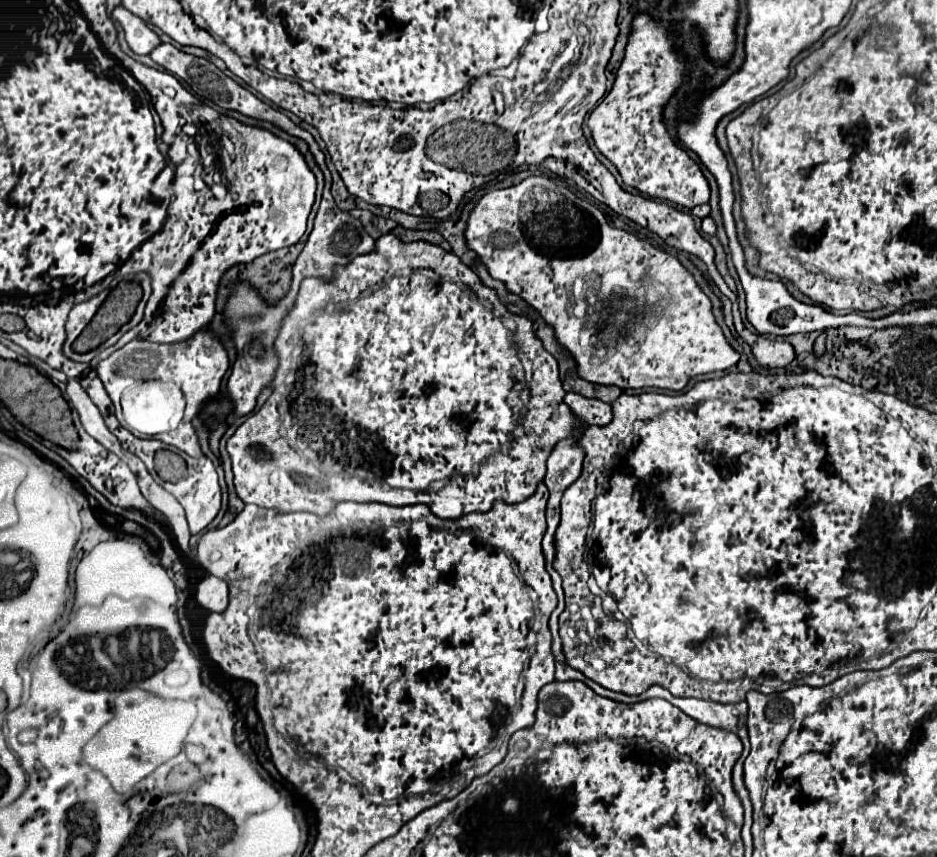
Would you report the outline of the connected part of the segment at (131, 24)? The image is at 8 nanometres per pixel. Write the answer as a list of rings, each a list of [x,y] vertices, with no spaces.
[[[119,6],[119,8],[113,10],[113,18],[121,22],[121,26],[125,30],[125,40],[127,40],[129,48],[135,54],[149,56],[161,44],[161,38],[151,28],[147,28],[147,24],[141,18],[133,16],[123,6]]]

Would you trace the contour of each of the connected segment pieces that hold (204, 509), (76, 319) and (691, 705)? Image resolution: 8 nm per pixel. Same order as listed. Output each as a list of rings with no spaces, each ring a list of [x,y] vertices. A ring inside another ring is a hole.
[[[179,452],[185,462],[187,462],[187,474],[181,482],[177,484],[171,484],[171,482],[163,482],[157,472],[151,472],[153,478],[167,490],[171,492],[177,502],[185,508],[185,514],[187,514],[187,522],[189,522],[189,528],[191,528],[191,534],[199,534],[203,528],[209,526],[209,522],[217,516],[219,508],[221,508],[221,488],[219,488],[219,482],[217,482],[217,472],[215,472],[215,466],[209,458],[191,458],[183,452]]]
[[[103,290],[103,292],[97,294],[97,296],[93,296],[91,300],[85,300],[85,302],[81,302],[81,304],[77,304],[77,306],[69,312],[67,324],[65,324],[67,338],[65,338],[65,344],[63,344],[63,354],[65,354],[67,358],[77,360],[77,362],[89,362],[89,360],[95,356],[95,352],[75,354],[75,352],[71,350],[71,344],[73,344],[73,340],[83,332],[83,328],[91,322],[91,318],[93,318],[95,312],[99,310],[101,302],[105,300],[105,296],[107,296],[107,290]]]
[[[657,686],[657,698],[665,698],[673,706],[677,706],[681,712],[691,716],[697,722],[727,728],[729,732],[737,734],[743,740],[745,750],[749,748],[747,738],[747,702],[737,704],[719,704],[713,700],[697,700],[697,698],[675,698],[665,688]]]

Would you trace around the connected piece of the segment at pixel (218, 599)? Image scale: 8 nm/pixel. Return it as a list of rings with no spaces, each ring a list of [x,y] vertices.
[[[205,576],[197,586],[197,602],[209,612],[223,612],[227,608],[227,596],[227,584],[215,576]]]

